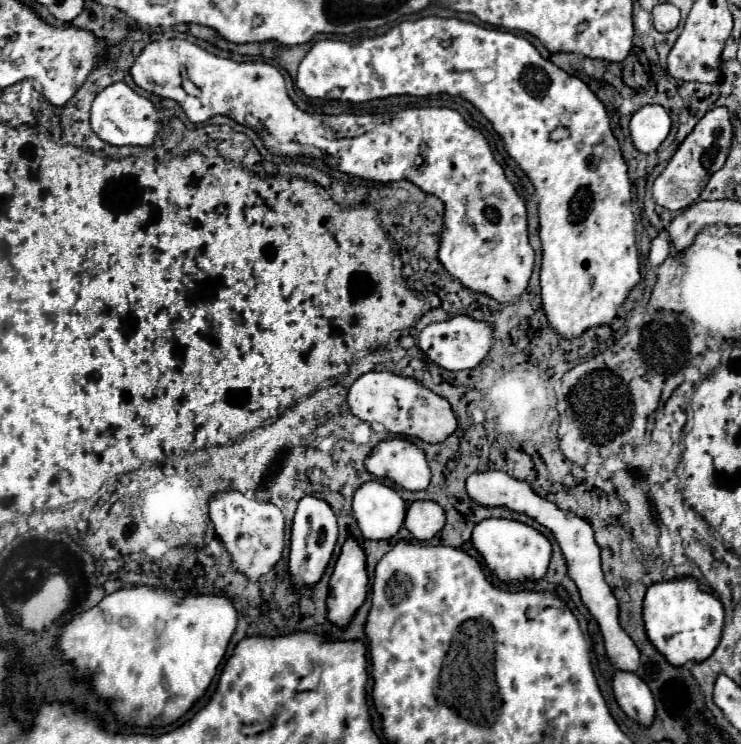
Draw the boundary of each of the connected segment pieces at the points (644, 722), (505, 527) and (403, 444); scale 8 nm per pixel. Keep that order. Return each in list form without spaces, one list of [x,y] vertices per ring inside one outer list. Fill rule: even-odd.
[[[616,672],[612,686],[618,704],[628,718],[632,718],[640,726],[650,726],[654,722],[654,698],[640,676],[632,672]]]
[[[488,518],[474,528],[472,544],[478,550],[478,554],[484,558],[492,576],[498,578],[500,582],[508,582],[508,584],[524,584],[526,580],[538,582],[548,572],[552,544],[538,530],[522,522],[504,520],[504,518]]]
[[[404,438],[380,442],[364,460],[364,466],[376,478],[392,480],[408,492],[426,490],[430,484],[430,468],[424,452]]]

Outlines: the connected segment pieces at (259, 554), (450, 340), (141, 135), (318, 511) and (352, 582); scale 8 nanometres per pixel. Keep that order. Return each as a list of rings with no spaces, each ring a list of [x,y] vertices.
[[[224,492],[210,500],[210,518],[218,538],[232,558],[232,568],[244,574],[248,580],[260,580],[282,558],[284,516],[274,504],[258,502],[250,494]]]
[[[456,316],[448,322],[430,324],[420,332],[422,352],[444,370],[468,370],[478,366],[488,354],[490,342],[492,342],[492,326],[488,326],[488,322],[478,322],[468,316]]]
[[[116,82],[96,94],[90,108],[90,124],[94,134],[112,146],[152,146],[158,134],[164,130],[164,120],[170,120],[172,112],[156,108],[152,100],[138,96],[128,84]]]
[[[304,496],[298,502],[294,524],[292,524],[292,536],[290,536],[288,576],[294,588],[312,588],[316,582],[320,582],[332,558],[336,538],[338,538],[338,526],[332,508],[324,500],[318,500],[314,496]]]
[[[348,538],[330,578],[330,594],[326,598],[328,620],[338,628],[348,628],[356,610],[362,606],[366,592],[368,574],[364,566],[364,550],[354,538]]]

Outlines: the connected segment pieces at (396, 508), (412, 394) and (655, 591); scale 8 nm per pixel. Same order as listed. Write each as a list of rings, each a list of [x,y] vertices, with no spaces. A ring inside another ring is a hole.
[[[372,480],[354,494],[354,518],[364,540],[390,540],[402,526],[406,502],[388,486]]]
[[[368,372],[348,390],[348,404],[356,418],[368,424],[382,424],[394,436],[420,438],[430,444],[444,442],[456,430],[456,418],[448,400],[420,386],[420,382],[392,372]]]
[[[682,578],[652,584],[644,598],[642,618],[656,650],[672,666],[684,666],[688,662],[704,662],[714,652],[724,626],[724,608],[720,600],[712,592],[702,590],[694,578]]]

